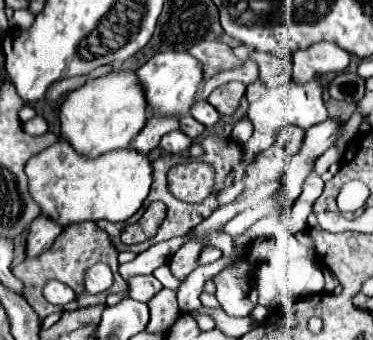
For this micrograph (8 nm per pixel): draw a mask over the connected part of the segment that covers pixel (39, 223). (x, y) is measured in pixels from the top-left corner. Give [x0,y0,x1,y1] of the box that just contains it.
[26,216,62,256]

